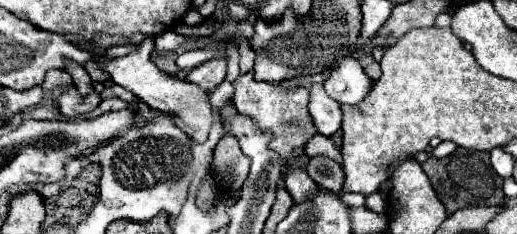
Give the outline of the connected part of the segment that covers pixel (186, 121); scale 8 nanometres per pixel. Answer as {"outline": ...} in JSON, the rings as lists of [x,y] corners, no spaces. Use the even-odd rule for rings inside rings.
{"outline":[[[147,37],[139,47],[137,51],[125,55],[125,57],[117,57],[117,59],[105,59],[105,57],[99,57],[97,61],[103,63],[103,69],[111,75],[111,79],[129,89],[131,93],[135,93],[141,101],[145,101],[151,109],[157,109],[165,115],[171,117],[171,121],[183,129],[191,139],[195,139],[197,143],[205,143],[207,137],[209,137],[209,131],[211,131],[211,125],[213,125],[213,109],[211,109],[211,103],[209,103],[209,93],[205,89],[201,89],[199,85],[191,83],[191,81],[183,81],[175,75],[169,75],[165,71],[161,71],[153,61],[151,61],[151,43],[153,43],[153,37]]]}

